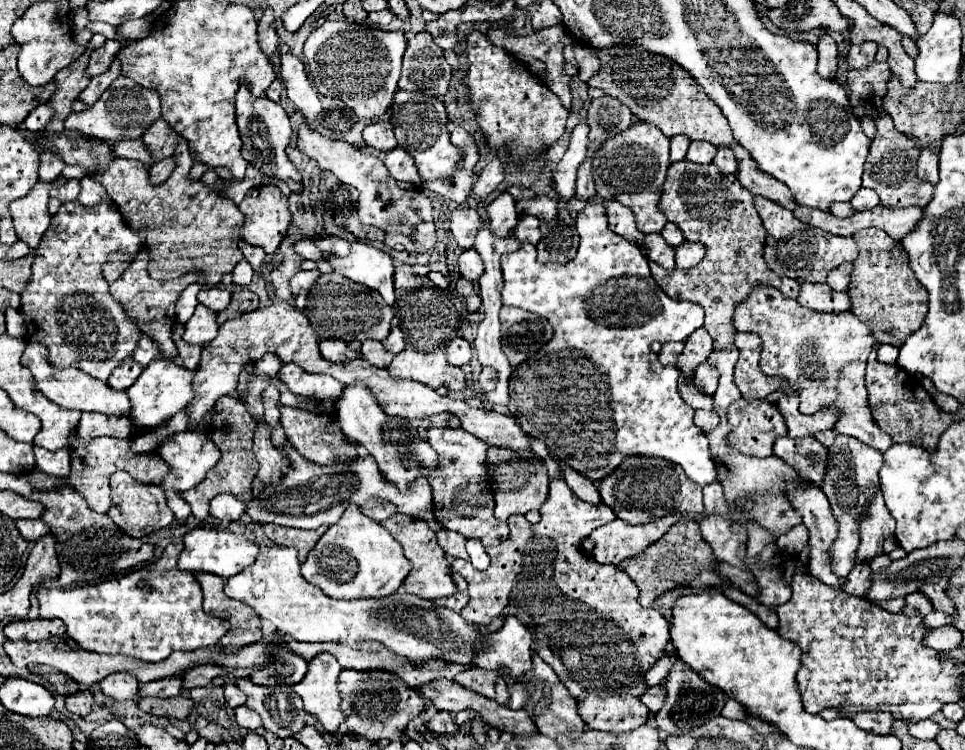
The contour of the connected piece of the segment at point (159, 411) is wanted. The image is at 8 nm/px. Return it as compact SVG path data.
M153 359L143 373L139 375L139 379L127 389L129 401L131 401L131 423L137 427L159 427L161 423L169 421L175 413L179 413L193 397L193 381L195 371L183 369L179 367L175 361L167 361L167 359Z

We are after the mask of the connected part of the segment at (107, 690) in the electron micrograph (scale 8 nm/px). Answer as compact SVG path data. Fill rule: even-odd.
M115 673L115 675L105 677L99 683L99 687L107 697L117 699L117 701L125 701L125 699L135 697L135 693L139 689L139 681L129 673Z

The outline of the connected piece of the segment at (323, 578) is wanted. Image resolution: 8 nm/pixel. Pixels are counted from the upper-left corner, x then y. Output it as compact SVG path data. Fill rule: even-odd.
M357 505L345 509L341 519L327 529L301 565L301 575L331 599L387 597L399 589L409 571L411 561L405 557L401 545L383 525L363 515Z

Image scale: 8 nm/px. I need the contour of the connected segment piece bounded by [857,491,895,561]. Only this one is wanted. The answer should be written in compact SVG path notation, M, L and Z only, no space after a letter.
M881 491L875 493L863 521L861 521L861 543L857 549L857 561L867 561L883 553L883 541L893 537L895 533L895 519L887 513L883 503Z

